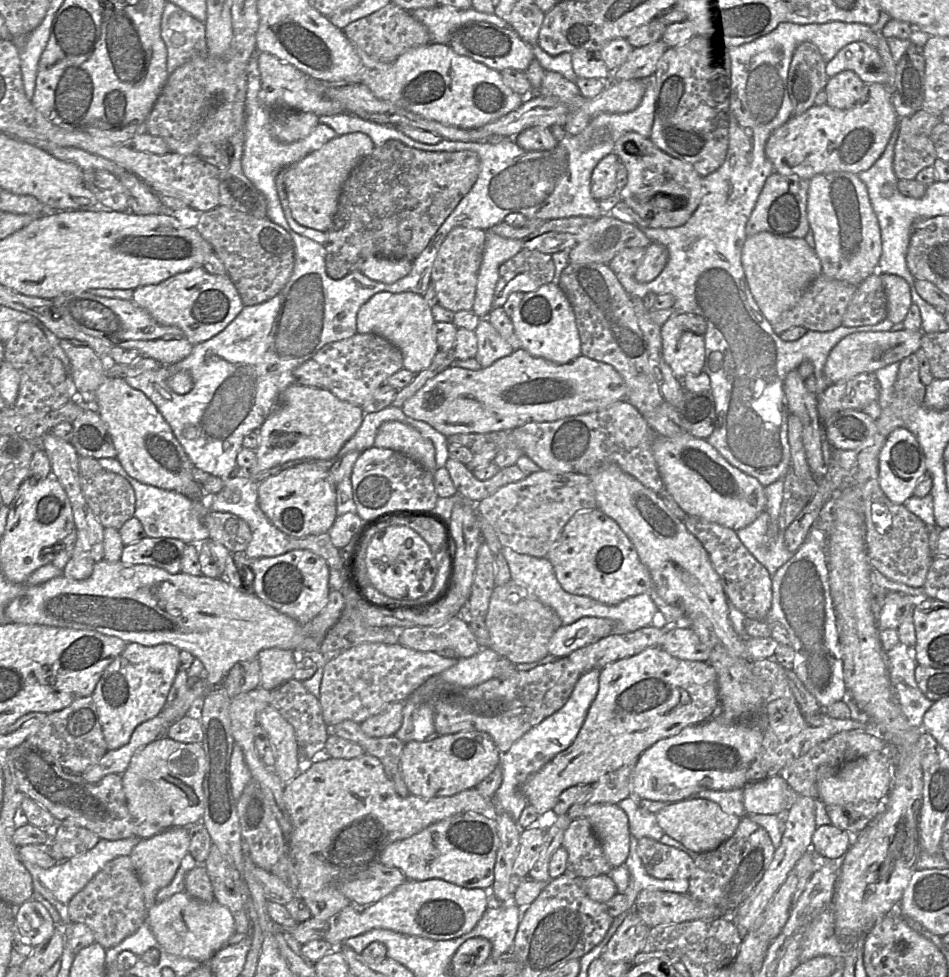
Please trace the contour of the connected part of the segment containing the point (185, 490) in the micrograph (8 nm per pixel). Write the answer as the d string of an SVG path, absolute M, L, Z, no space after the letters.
M109 376L97 389L92 407L104 422L116 458L128 475L143 484L174 491L189 498L202 497L202 487L192 476L193 464L169 424L142 391L129 386L123 378Z

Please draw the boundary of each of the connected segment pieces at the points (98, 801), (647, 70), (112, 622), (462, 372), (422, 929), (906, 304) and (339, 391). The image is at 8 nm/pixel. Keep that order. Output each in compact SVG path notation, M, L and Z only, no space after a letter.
M27 741L6 754L7 764L18 790L47 809L58 823L73 823L87 828L105 840L134 836L134 819L126 806L122 775L109 774L97 783L88 783L81 774L63 769L49 753Z
M662 39L640 48L634 48L627 60L611 73L608 83L629 79L647 79L656 70L657 62L667 45Z
M102 559L94 565L91 576L85 580L76 581L60 575L30 587L8 604L5 617L8 622L15 624L96 631L118 637L126 643L149 647L172 644L180 651L190 652L202 662L206 683L213 688L223 681L237 663L257 657L264 649L275 647L294 650L299 654L317 653L327 632L340 618L344 606L342 591L331 589L325 608L307 624L301 625L294 618L266 604L254 592L238 590L222 578L192 576L182 572L170 574L155 566L125 564L121 561L110 563Z
M520 348L479 370L449 366L407 399L402 410L407 416L428 423L447 437L454 434L512 431L529 422L553 422L565 417L599 411L617 401L627 401L627 387L621 375L611 365L584 355L565 364L556 364L532 356Z
M407 879L374 904L358 906L352 903L343 908L329 919L323 940L337 947L350 937L376 928L434 940L454 939L470 932L491 904L490 891L485 889L467 889L441 879Z
M882 274L881 280L887 297L886 318L894 324L901 323L912 304L909 285L895 274Z
M373 333L355 335L325 345L313 359L323 371L323 388L329 390L341 400L356 406L362 406L374 391L387 385L387 379L403 368L403 356L400 349L382 336Z

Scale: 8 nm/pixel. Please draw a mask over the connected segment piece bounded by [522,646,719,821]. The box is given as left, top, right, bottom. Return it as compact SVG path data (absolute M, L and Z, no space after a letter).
M653 646L648 647L640 653L635 654L633 656L610 663L600 670L598 693L593 703L591 704L591 707L589 708L586 719L574 742L566 750L557 754L538 772L531 775L529 779L525 782L525 784L522 786L522 793L527 799L528 804L532 805L535 808L536 812L541 817L544 817L542 821L545 821L547 818L553 817L552 809L555 806L559 795L567 788L570 788L575 785L591 786L594 783L596 783L599 779L601 779L604 775L610 772L614 772L620 769L621 767L633 765L637 758L655 742L663 738L674 736L687 726L700 724L710 719L711 716L715 716L715 711L718 710L718 707L719 695L717 674L715 669L707 662L682 660L671 656L658 646Z

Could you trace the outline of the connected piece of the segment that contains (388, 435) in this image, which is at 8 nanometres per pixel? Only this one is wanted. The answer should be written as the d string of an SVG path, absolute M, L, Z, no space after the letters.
M386 421L378 428L374 447L401 452L431 473L437 470L435 447L416 428L398 421Z

